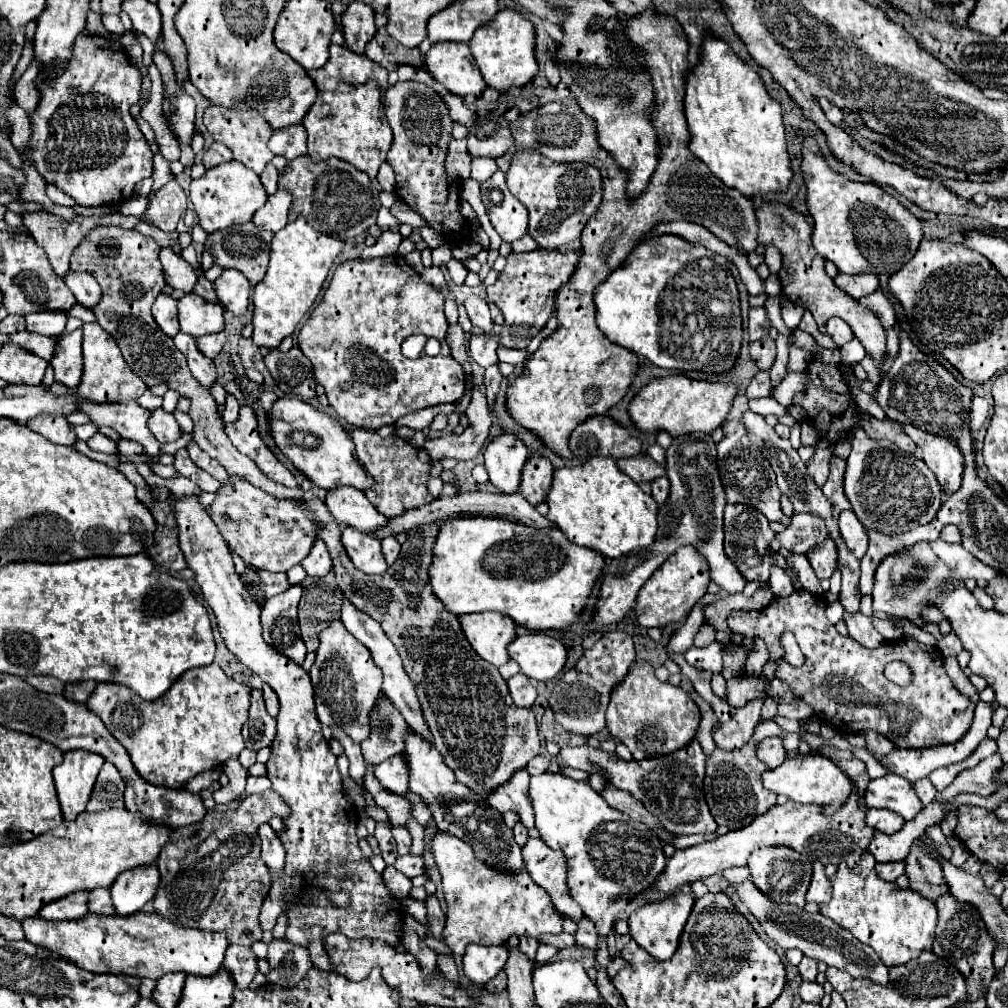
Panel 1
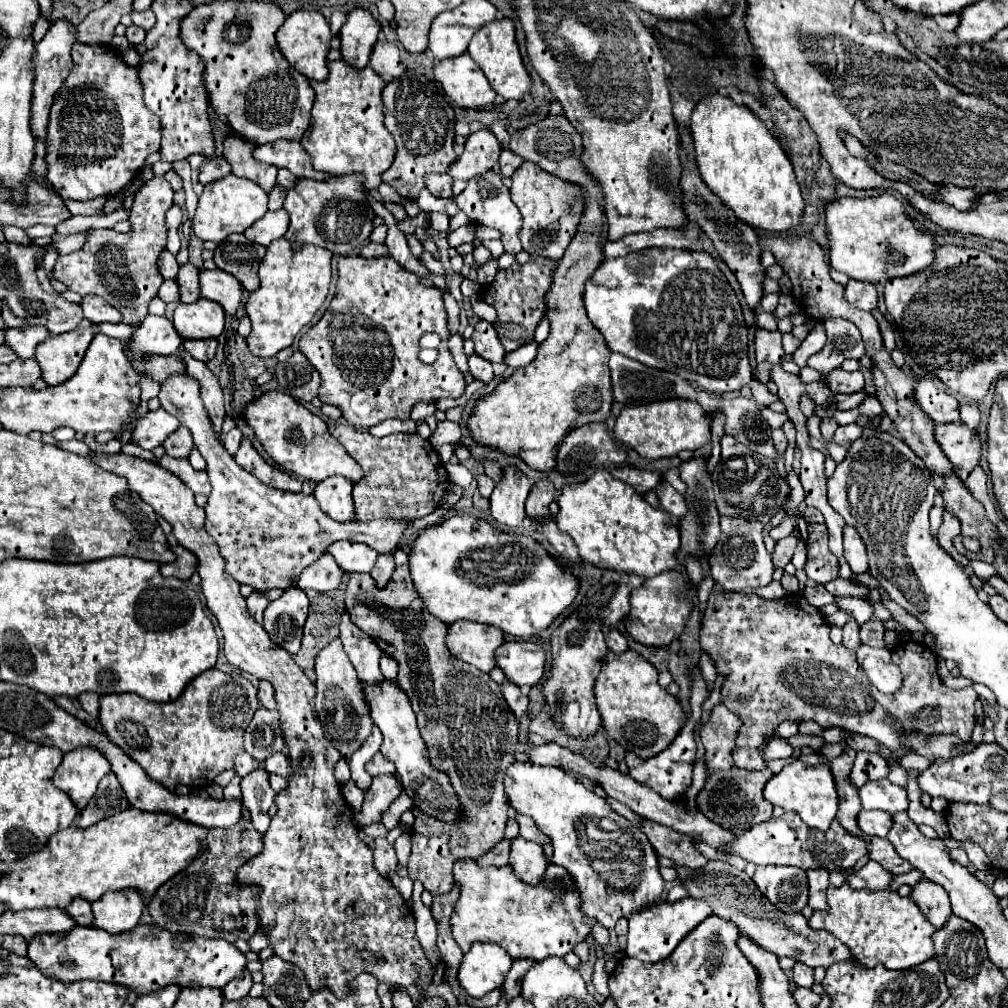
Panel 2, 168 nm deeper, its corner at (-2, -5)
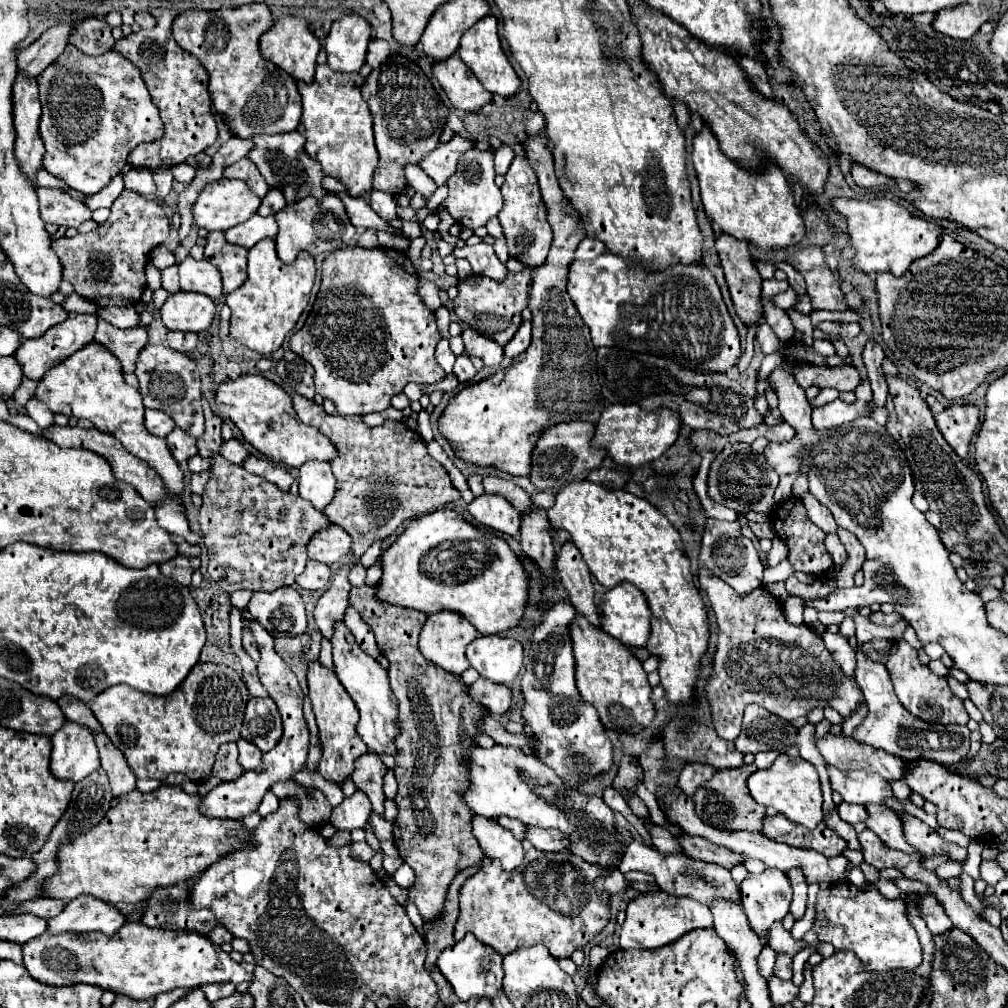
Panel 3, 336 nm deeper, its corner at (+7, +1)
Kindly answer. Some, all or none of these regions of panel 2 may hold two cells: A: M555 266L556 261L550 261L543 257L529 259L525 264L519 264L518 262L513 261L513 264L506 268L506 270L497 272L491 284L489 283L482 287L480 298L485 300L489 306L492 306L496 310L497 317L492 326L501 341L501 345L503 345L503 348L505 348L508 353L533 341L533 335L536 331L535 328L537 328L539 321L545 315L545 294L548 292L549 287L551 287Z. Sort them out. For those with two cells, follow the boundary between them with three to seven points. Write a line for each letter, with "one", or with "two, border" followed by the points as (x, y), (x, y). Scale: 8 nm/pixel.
A: one

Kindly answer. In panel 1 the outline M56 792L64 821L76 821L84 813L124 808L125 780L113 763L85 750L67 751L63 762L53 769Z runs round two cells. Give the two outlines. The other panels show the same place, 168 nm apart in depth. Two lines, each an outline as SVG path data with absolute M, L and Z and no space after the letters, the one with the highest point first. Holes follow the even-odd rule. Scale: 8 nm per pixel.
M74 750L67 751L63 762L53 769L53 778L64 821L76 821L77 817L86 811L87 802L90 801L92 789L104 762L105 759L97 753Z
M105 761L92 789L86 811L99 812L124 808L125 780L113 763Z

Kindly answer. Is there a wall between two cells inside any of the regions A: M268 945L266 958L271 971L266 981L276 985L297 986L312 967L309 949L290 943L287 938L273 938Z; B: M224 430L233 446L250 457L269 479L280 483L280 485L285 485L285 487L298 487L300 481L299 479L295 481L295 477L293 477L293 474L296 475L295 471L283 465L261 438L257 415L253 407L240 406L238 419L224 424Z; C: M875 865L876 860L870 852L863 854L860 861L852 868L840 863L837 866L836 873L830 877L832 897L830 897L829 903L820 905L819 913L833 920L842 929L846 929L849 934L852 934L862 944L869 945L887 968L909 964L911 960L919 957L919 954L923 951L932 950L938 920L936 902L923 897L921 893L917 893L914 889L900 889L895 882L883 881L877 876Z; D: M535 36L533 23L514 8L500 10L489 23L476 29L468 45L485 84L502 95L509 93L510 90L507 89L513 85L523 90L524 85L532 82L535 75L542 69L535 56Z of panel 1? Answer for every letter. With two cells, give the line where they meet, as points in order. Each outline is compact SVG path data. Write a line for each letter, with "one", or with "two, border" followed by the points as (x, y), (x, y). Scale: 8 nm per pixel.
A: one
B: one
C: one
D: one

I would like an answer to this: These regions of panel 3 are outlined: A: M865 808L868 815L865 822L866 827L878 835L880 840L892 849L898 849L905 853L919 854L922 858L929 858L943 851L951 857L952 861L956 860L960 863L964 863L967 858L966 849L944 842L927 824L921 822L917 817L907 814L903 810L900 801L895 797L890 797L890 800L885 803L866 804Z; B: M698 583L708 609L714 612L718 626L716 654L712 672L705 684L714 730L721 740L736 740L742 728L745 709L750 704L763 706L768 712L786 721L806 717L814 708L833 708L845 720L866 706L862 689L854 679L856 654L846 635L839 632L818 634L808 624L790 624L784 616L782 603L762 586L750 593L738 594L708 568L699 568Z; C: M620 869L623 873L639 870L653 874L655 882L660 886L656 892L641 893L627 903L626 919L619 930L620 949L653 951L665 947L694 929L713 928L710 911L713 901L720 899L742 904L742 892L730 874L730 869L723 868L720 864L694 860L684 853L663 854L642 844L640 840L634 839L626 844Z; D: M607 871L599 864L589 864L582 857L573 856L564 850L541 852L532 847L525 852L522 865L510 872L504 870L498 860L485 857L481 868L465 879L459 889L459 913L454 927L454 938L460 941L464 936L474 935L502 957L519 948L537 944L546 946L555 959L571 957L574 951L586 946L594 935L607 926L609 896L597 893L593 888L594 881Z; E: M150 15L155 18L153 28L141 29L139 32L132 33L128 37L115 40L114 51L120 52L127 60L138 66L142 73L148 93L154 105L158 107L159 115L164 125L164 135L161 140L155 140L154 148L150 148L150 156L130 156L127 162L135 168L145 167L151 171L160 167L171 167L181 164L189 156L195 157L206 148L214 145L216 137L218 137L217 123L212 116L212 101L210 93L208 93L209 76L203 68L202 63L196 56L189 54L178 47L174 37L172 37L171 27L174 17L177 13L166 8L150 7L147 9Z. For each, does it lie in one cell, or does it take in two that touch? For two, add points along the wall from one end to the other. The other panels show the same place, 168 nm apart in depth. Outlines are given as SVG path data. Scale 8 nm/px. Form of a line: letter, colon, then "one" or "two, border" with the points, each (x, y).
A: two, border (885, 803), (900, 816), (902, 833), (905, 836), (905, 840), (916, 853)
B: two, border (821, 635), (822, 642), (833, 657), (833, 660), (847, 676), (853, 678)
C: two, border (659, 890), (661, 889), (672, 895), (691, 897), (709, 907)
D: one
E: one

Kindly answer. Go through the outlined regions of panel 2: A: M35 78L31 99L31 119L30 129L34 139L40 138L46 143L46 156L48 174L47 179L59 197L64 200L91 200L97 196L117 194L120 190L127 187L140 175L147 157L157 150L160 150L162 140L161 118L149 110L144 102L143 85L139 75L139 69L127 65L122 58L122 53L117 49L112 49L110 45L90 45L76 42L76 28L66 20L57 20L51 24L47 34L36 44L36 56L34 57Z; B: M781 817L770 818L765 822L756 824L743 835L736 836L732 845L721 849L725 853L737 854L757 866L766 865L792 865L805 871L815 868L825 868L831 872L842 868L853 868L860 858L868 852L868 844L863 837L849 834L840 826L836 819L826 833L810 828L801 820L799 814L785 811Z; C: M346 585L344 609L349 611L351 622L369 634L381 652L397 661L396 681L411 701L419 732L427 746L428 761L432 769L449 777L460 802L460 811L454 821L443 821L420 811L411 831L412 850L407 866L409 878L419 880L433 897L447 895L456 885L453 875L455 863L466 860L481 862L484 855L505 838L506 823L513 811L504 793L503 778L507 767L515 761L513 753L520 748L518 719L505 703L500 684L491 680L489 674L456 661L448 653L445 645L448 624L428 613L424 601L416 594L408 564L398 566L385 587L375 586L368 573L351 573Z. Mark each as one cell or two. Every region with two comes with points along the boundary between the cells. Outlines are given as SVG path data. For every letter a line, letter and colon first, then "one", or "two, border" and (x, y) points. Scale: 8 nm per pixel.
A: two, border (76, 42), (70, 49), (70, 70), (53, 97), (49, 110), (45, 141)
B: one
C: one

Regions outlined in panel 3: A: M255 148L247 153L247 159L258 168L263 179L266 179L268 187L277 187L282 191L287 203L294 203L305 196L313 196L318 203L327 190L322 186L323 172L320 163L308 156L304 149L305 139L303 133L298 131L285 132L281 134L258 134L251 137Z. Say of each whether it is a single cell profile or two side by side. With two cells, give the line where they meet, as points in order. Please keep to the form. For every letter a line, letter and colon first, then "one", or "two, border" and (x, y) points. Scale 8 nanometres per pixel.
A: one

